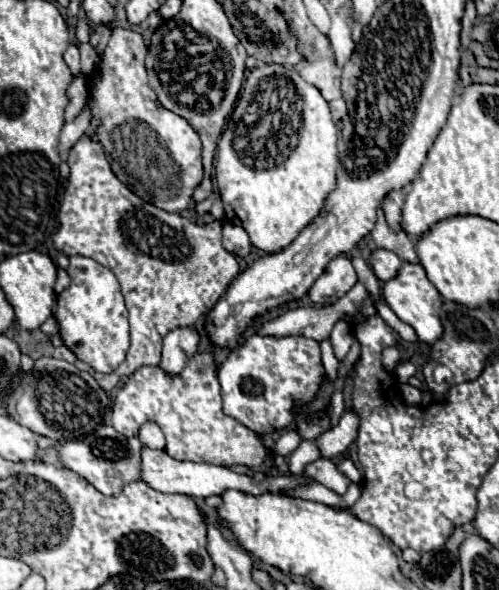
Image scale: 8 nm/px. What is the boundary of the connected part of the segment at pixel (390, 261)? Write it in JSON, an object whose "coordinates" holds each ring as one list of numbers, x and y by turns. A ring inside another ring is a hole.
{"coordinates":[[372,249,370,251,370,267,380,281,392,279,398,273,400,265,402,265,402,261,388,249]]}

